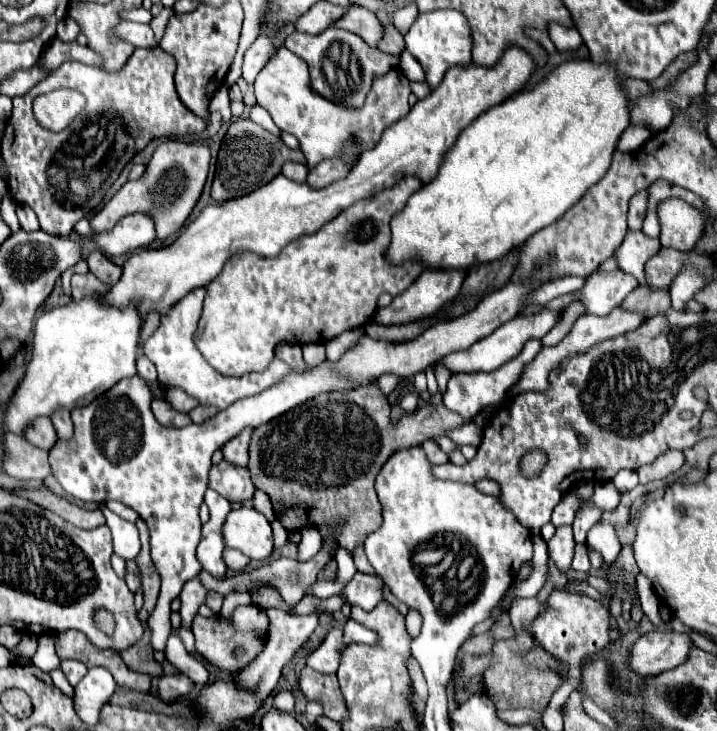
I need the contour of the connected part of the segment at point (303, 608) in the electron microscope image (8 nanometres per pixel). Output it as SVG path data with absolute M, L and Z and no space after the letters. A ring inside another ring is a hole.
M304 597L304 599L294 607L292 613L296 613L296 615L310 615L310 613L314 613L314 611L318 609L318 605L320 605L320 599L316 599L316 597Z

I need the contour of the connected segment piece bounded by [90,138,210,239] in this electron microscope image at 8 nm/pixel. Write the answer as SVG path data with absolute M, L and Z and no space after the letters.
M167 139L156 147L146 173L138 181L128 181L92 219L90 227L94 231L110 231L124 215L130 213L150 213L158 223L158 239L166 239L176 233L188 215L192 213L202 187L206 183L210 167L210 149L200 143L186 143L179 139Z

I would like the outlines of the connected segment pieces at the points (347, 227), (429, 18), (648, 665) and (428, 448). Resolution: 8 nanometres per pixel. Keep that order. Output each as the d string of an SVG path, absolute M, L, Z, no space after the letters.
M408 175L386 191L344 209L336 219L312 235L290 241L276 257L238 251L222 273L208 283L208 297L194 335L204 359L222 375L244 375L268 369L274 347L290 339L292 345L328 343L342 331L372 321L382 293L400 295L422 273L422 263L388 263L390 219L400 213L422 181Z
M440 9L432 13L420 13L404 35L406 51L410 51L426 73L426 83L434 89L444 73L454 65L466 65L472 61L472 35L466 17L454 9Z
M650 631L636 641L630 657L630 667L644 677L658 675L682 665L688 659L692 647L694 643L686 633Z
M424 441L424 451L428 455L428 459L434 463L434 465L442 465L448 461L448 455L434 443L434 441Z

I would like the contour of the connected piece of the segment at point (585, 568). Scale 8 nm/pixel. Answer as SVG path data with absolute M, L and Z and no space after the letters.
M576 545L576 547L574 547L572 567L574 567L576 571L582 571L582 573L588 573L588 571L590 571L590 561L588 561L586 545Z

